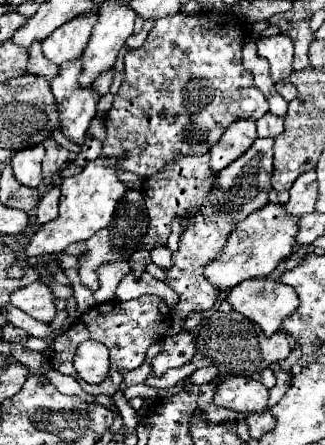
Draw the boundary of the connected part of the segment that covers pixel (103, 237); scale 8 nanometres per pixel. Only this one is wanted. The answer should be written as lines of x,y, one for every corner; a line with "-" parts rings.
127,188
125,196
121,198
121,202
117,202
117,210
113,214
113,222
99,230
93,238
89,238
85,244
89,248
87,256
79,258
79,278
83,282
83,286
87,286
89,290
97,290
99,288
99,276
97,276
97,266
107,264
107,262
119,262
119,260
129,260
131,254
137,250
137,242
141,242
141,238
145,236
147,230
147,210
145,210
145,200
143,200
143,192
141,190
133,190

